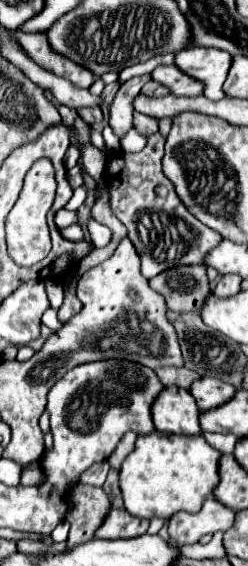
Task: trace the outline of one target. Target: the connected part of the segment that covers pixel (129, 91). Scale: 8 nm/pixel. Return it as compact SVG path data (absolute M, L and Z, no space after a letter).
M150 74L144 76L134 76L128 82L124 82L114 98L114 102L110 104L110 128L114 130L114 134L122 140L126 136L126 132L132 128L132 98L140 92L140 88L150 80Z

